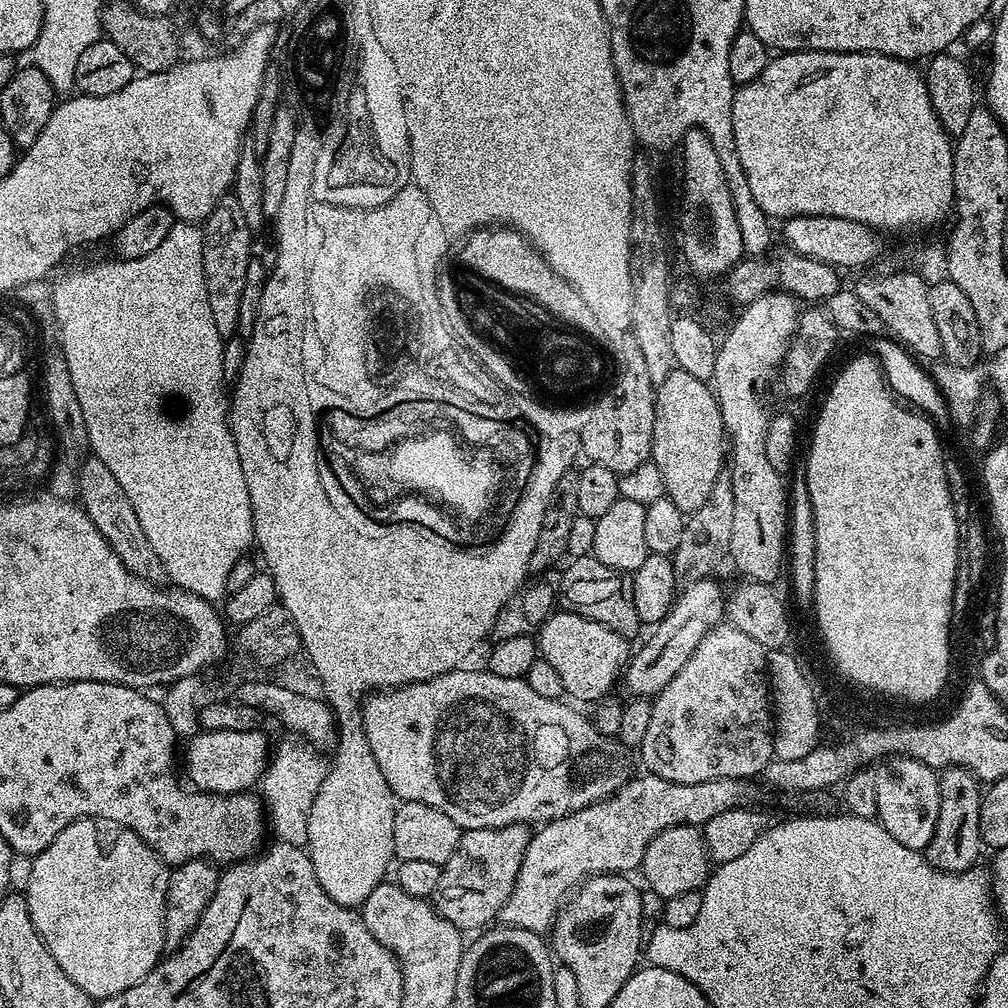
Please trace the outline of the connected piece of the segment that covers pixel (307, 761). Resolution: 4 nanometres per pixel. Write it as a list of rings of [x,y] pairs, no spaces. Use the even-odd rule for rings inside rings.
[[[284,738],[280,745],[273,747],[270,752],[268,767],[264,769],[263,776],[260,777],[258,785],[259,795],[264,801],[266,809],[266,820],[270,825],[277,841],[281,844],[293,844],[299,848],[304,848],[308,842],[308,819],[310,818],[310,806],[314,806],[314,794],[318,794],[318,786],[326,778],[330,767],[327,759],[323,760],[321,753],[313,748],[311,744],[304,743],[299,738]]]

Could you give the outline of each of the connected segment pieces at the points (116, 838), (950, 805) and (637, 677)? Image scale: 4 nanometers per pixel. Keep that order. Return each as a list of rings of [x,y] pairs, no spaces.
[[[95,818],[76,820],[74,823],[68,824],[66,830],[62,830],[62,834],[58,834],[58,838],[54,838],[54,842],[50,842],[50,846],[46,846],[46,850],[38,853],[31,864],[32,869],[28,872],[28,888],[26,887],[30,918],[46,946],[46,950],[50,950],[54,962],[58,962],[58,966],[62,966],[62,974],[66,974],[66,978],[70,978],[70,982],[74,982],[74,986],[78,986],[86,995],[91,996],[93,1001],[99,1002],[114,994],[122,994],[126,990],[130,990],[130,986],[142,982],[146,978],[146,974],[150,974],[150,970],[154,970],[156,965],[160,963],[166,952],[164,947],[164,907],[166,907],[166,890],[168,889],[170,868],[153,848],[146,846],[146,842],[142,842],[142,838],[138,838],[138,834],[134,834],[134,830],[123,828],[118,822],[110,822],[109,820]]]
[[[945,768],[939,773],[941,806],[933,838],[922,851],[923,858],[940,872],[966,872],[977,867],[982,851],[979,834],[979,808],[982,784],[966,768]]]
[[[705,578],[685,583],[679,589],[672,609],[660,623],[651,629],[648,641],[640,649],[631,653],[630,659],[622,673],[622,684],[632,691],[636,698],[654,698],[686,666],[690,654],[698,648],[698,642],[706,638],[711,628],[725,619],[725,589],[715,584],[715,579]]]

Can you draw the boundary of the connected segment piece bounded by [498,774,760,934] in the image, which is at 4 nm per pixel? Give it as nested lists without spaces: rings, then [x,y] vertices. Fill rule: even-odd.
[[[651,774],[643,775],[629,779],[628,783],[622,785],[616,793],[605,800],[600,800],[577,812],[566,814],[557,820],[547,821],[531,833],[531,840],[526,846],[513,892],[500,910],[498,920],[501,925],[509,924],[531,932],[547,933],[570,890],[583,884],[588,877],[605,874],[632,874],[632,871],[635,873],[640,867],[646,846],[658,834],[662,834],[662,830],[679,824],[702,826],[706,822],[710,822],[710,818],[714,818],[714,814],[722,814],[731,808],[746,808],[755,805],[755,800],[760,796],[760,792],[755,788],[752,780],[718,778],[710,782],[670,782],[666,778],[658,778]]]

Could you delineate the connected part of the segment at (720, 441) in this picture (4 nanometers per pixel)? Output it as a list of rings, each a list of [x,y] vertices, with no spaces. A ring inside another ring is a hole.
[[[673,367],[662,383],[655,385],[655,390],[656,413],[650,460],[661,474],[664,495],[670,502],[674,502],[674,506],[678,506],[680,512],[690,514],[698,510],[698,506],[703,506],[706,498],[710,498],[710,489],[726,464],[726,433],[722,414],[715,391],[705,381],[694,378],[694,374],[686,374],[686,370],[681,368]]]

